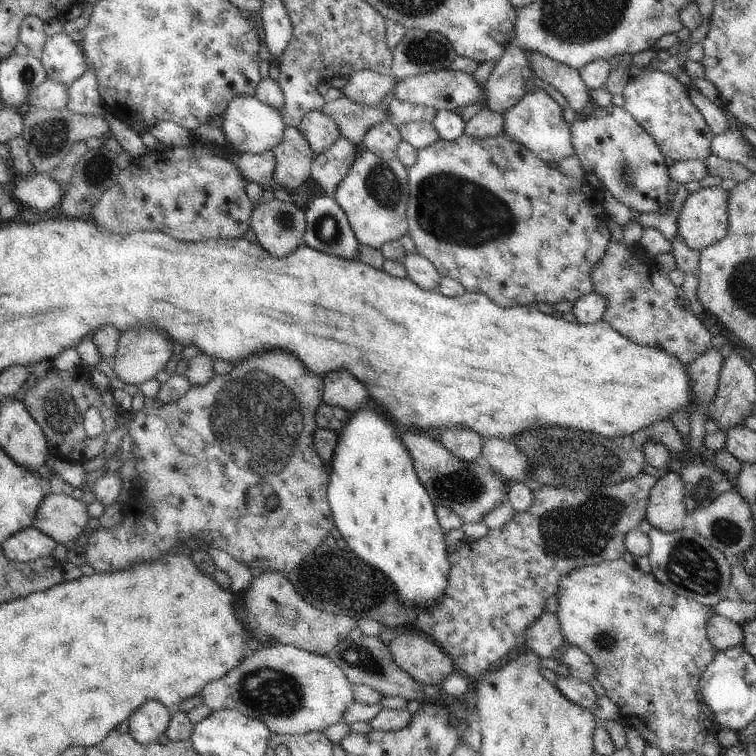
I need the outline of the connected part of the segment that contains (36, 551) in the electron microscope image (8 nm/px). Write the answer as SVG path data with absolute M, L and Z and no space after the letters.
M26 527L5 540L1 547L3 553L17 563L37 561L50 556L58 543L36 527Z

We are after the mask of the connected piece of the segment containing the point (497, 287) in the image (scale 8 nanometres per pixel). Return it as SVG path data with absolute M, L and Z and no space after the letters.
M505 132L495 137L477 139L464 133L453 141L438 139L434 144L417 150L416 162L407 169L409 178L409 199L407 202L407 234L414 240L416 250L428 258L434 268L443 277L458 279L466 289L466 293L484 293L498 306L504 308L523 307L539 304L556 304L557 302L574 303L580 297L590 294L593 290L592 273L605 257L607 248L611 243L610 230L608 229L608 216L602 201L596 201L586 194L586 180L566 176L556 166L551 166L546 161L539 159L526 146L516 142Z

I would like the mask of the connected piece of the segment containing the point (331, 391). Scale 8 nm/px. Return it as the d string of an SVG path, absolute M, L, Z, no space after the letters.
M340 370L324 378L323 402L330 406L357 413L369 405L366 404L366 396L366 388L358 384L350 372Z

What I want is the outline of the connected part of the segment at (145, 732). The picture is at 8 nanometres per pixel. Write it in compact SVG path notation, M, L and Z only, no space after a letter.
M148 700L130 716L130 736L139 743L154 742L166 732L172 717L173 710L162 702Z

